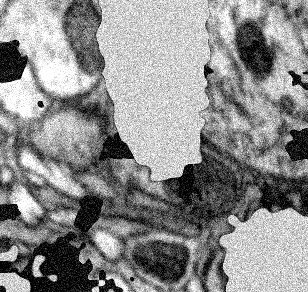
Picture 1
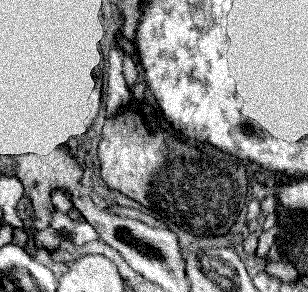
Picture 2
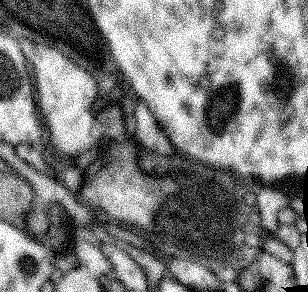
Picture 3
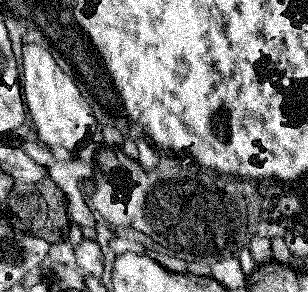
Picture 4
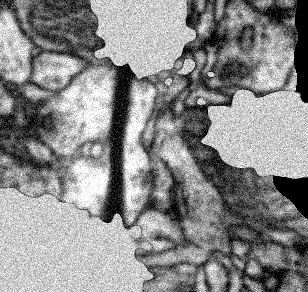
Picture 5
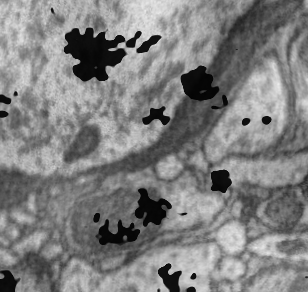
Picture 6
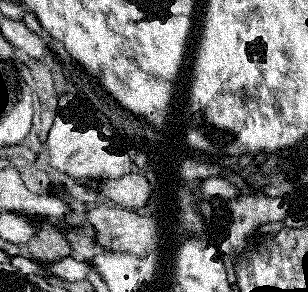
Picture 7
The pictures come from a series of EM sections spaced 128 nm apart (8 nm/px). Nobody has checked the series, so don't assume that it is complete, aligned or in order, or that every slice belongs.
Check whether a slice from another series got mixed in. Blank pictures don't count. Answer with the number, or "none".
5

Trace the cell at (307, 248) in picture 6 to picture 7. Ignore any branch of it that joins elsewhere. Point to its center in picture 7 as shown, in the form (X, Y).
(71, 270)

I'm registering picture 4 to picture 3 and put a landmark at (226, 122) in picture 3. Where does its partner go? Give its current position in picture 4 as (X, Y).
(236, 126)

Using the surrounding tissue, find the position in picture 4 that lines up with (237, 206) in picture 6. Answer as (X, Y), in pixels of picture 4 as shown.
(70, 206)

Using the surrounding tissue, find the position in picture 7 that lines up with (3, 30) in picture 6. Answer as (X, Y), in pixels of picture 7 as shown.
(284, 16)

